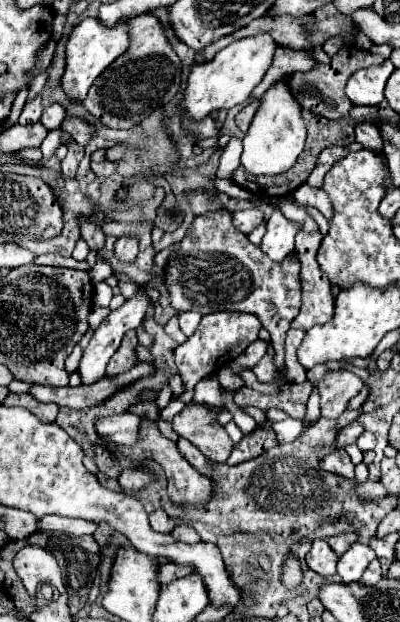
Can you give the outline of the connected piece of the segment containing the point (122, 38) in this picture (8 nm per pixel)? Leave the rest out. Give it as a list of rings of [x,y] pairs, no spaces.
[[[86,17],[80,25],[74,27],[74,31],[70,33],[70,39],[68,39],[68,47],[66,47],[66,71],[64,71],[64,77],[62,77],[62,85],[64,85],[64,89],[70,97],[84,101],[86,91],[96,81],[96,77],[116,57],[120,57],[122,51],[128,49],[128,45],[130,45],[128,21],[130,19],[122,19],[114,27],[106,27],[96,17]]]

